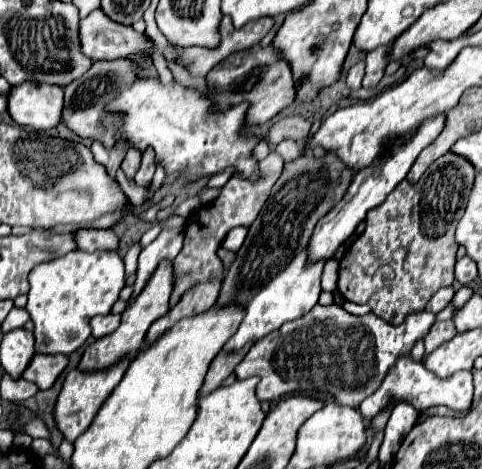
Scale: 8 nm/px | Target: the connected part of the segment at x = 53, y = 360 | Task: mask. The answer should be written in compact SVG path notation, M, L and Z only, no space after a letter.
M36 354L24 372L24 380L34 382L40 390L48 390L66 366L68 356L64 354Z

